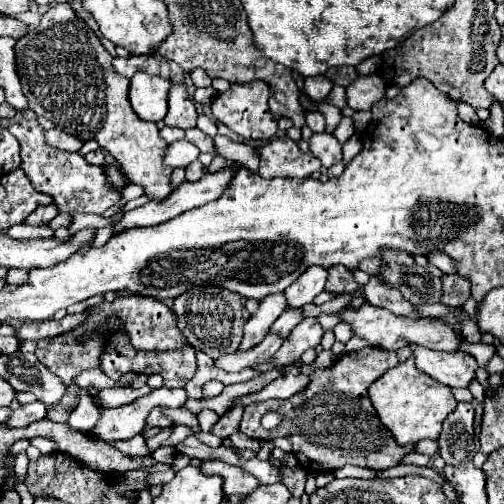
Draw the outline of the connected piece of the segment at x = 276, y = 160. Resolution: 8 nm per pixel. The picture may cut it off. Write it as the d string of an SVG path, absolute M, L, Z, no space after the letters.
M279 134L261 148L259 174L263 178L307 178L321 168L311 152L301 152L297 142Z

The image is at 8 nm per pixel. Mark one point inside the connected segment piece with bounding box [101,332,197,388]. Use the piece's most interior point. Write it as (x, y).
(177, 368)

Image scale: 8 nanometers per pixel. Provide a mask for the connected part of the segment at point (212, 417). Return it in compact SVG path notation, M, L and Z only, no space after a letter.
M203 410L203 412L199 412L197 414L197 420L199 420L199 428L203 430L203 432L209 432L209 428L217 422L217 414L215 412L209 412L209 410Z

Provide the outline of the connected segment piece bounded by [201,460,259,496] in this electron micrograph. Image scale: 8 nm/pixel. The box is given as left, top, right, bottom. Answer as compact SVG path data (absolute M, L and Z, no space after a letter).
M205 460L201 470L207 474L219 474L225 478L225 484L223 484L225 496L231 496L231 494L247 496L247 494L251 494L251 490L255 490L259 486L259 480L253 474L245 472L239 466L231 466L231 464L219 462L219 460Z

